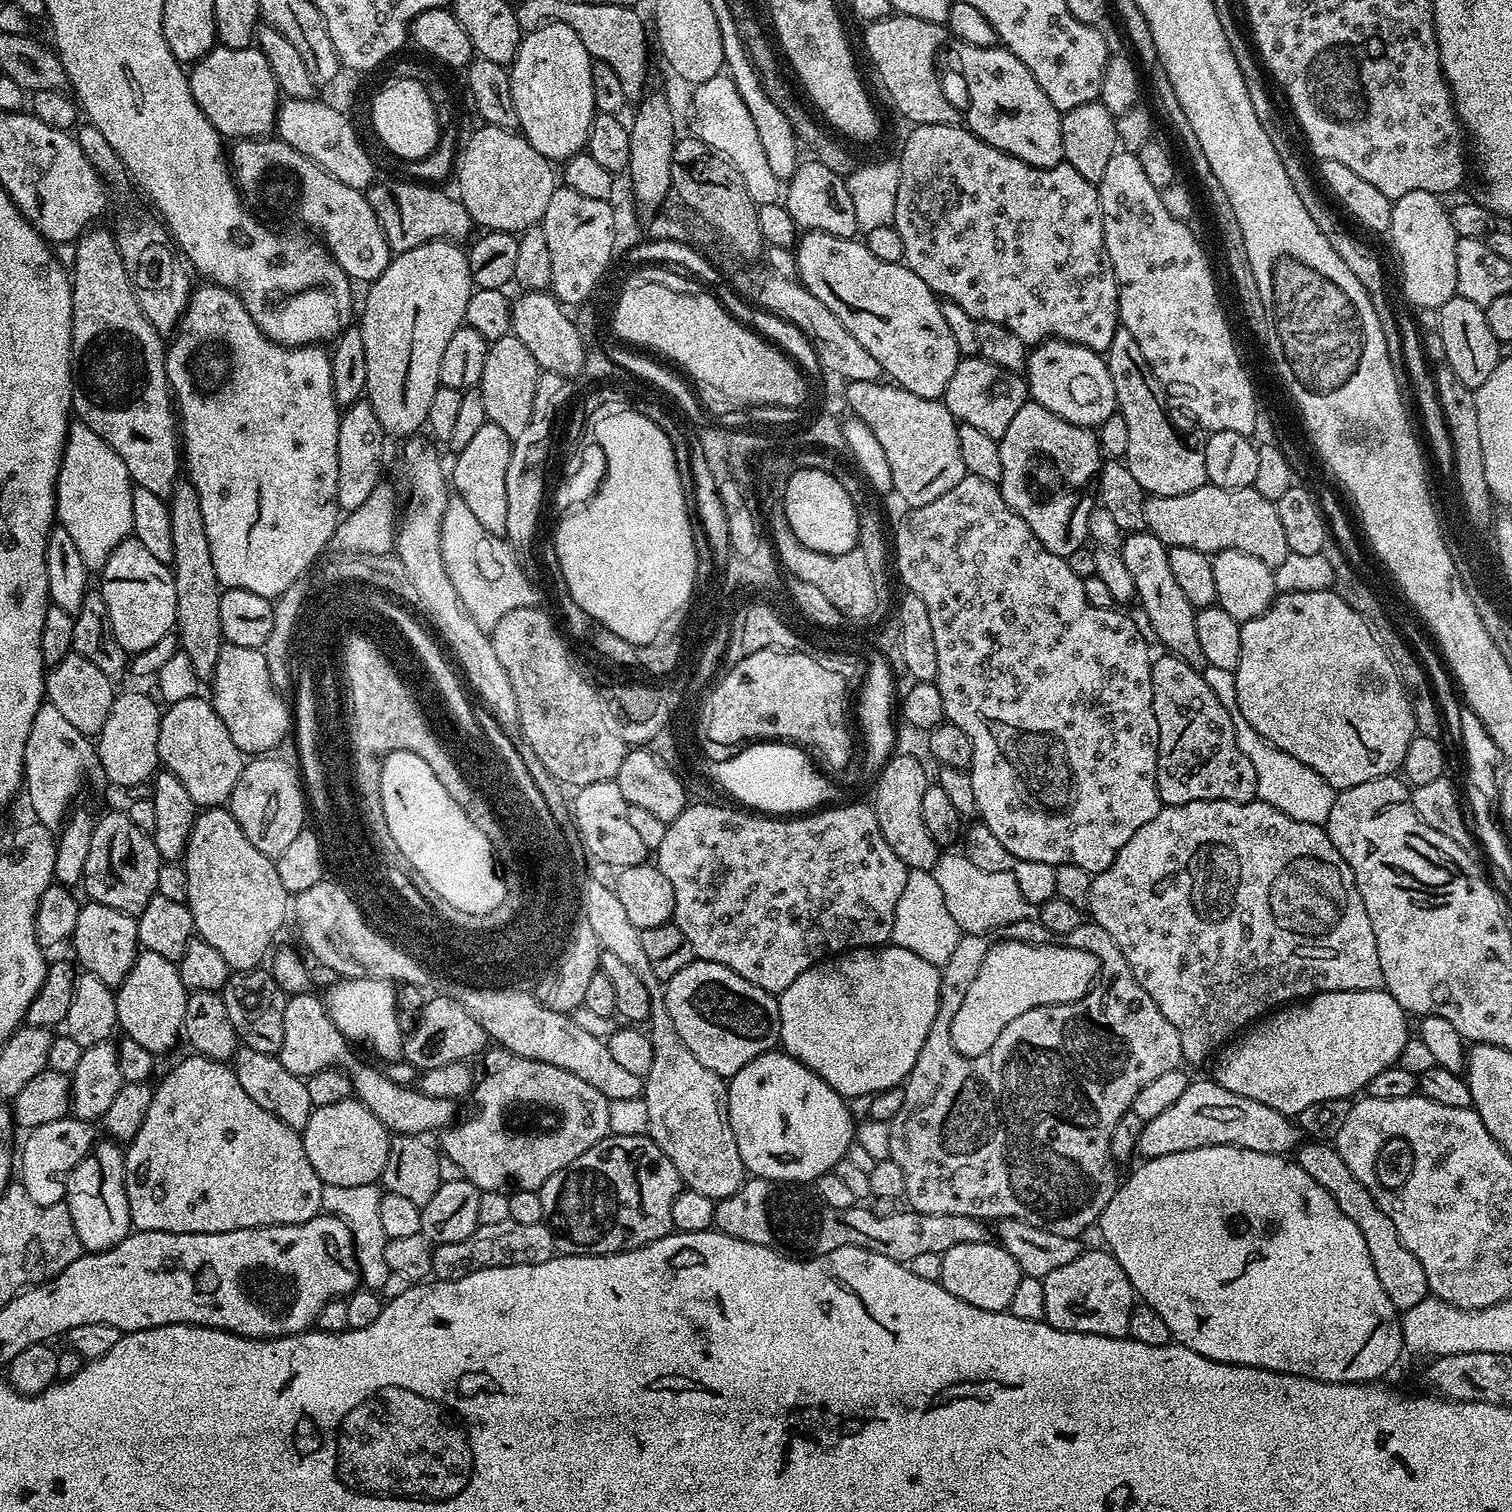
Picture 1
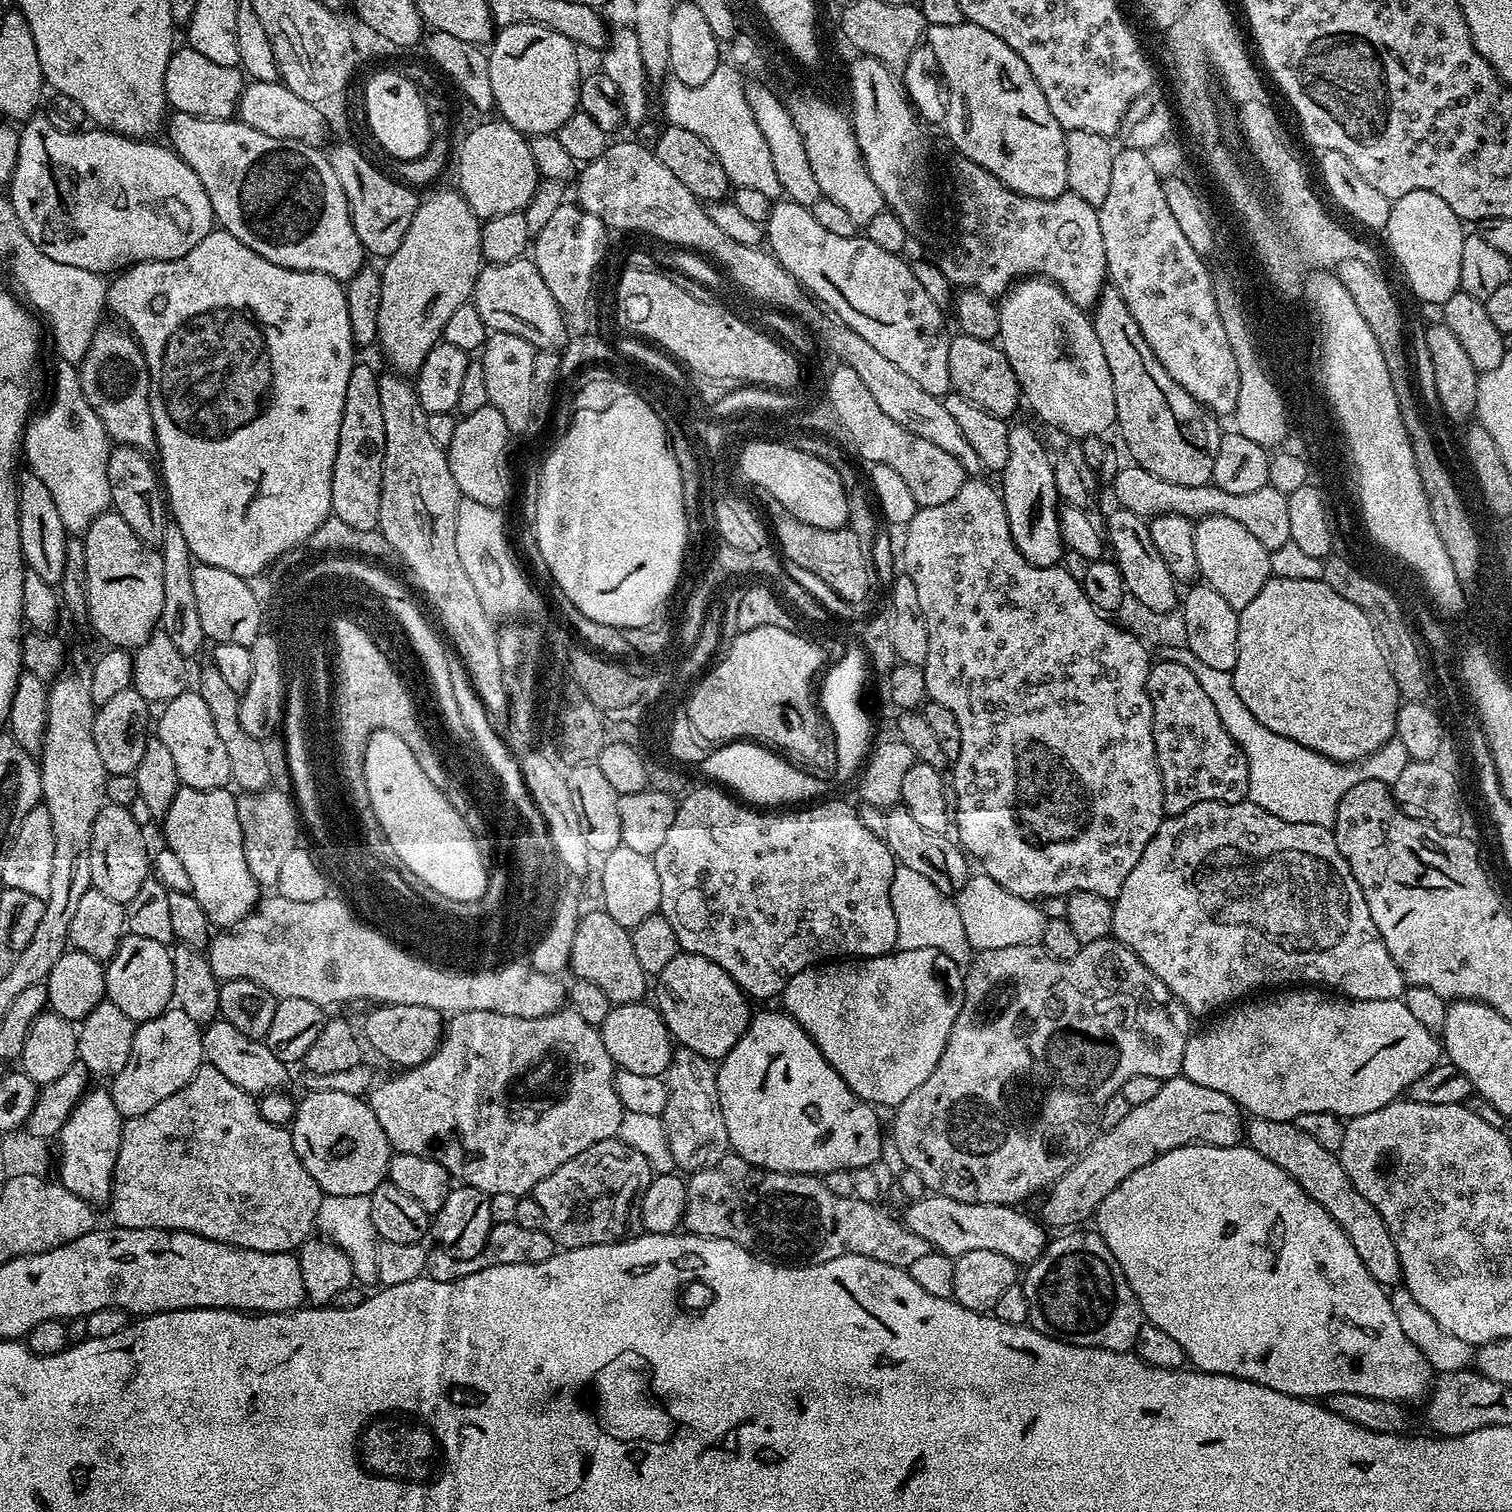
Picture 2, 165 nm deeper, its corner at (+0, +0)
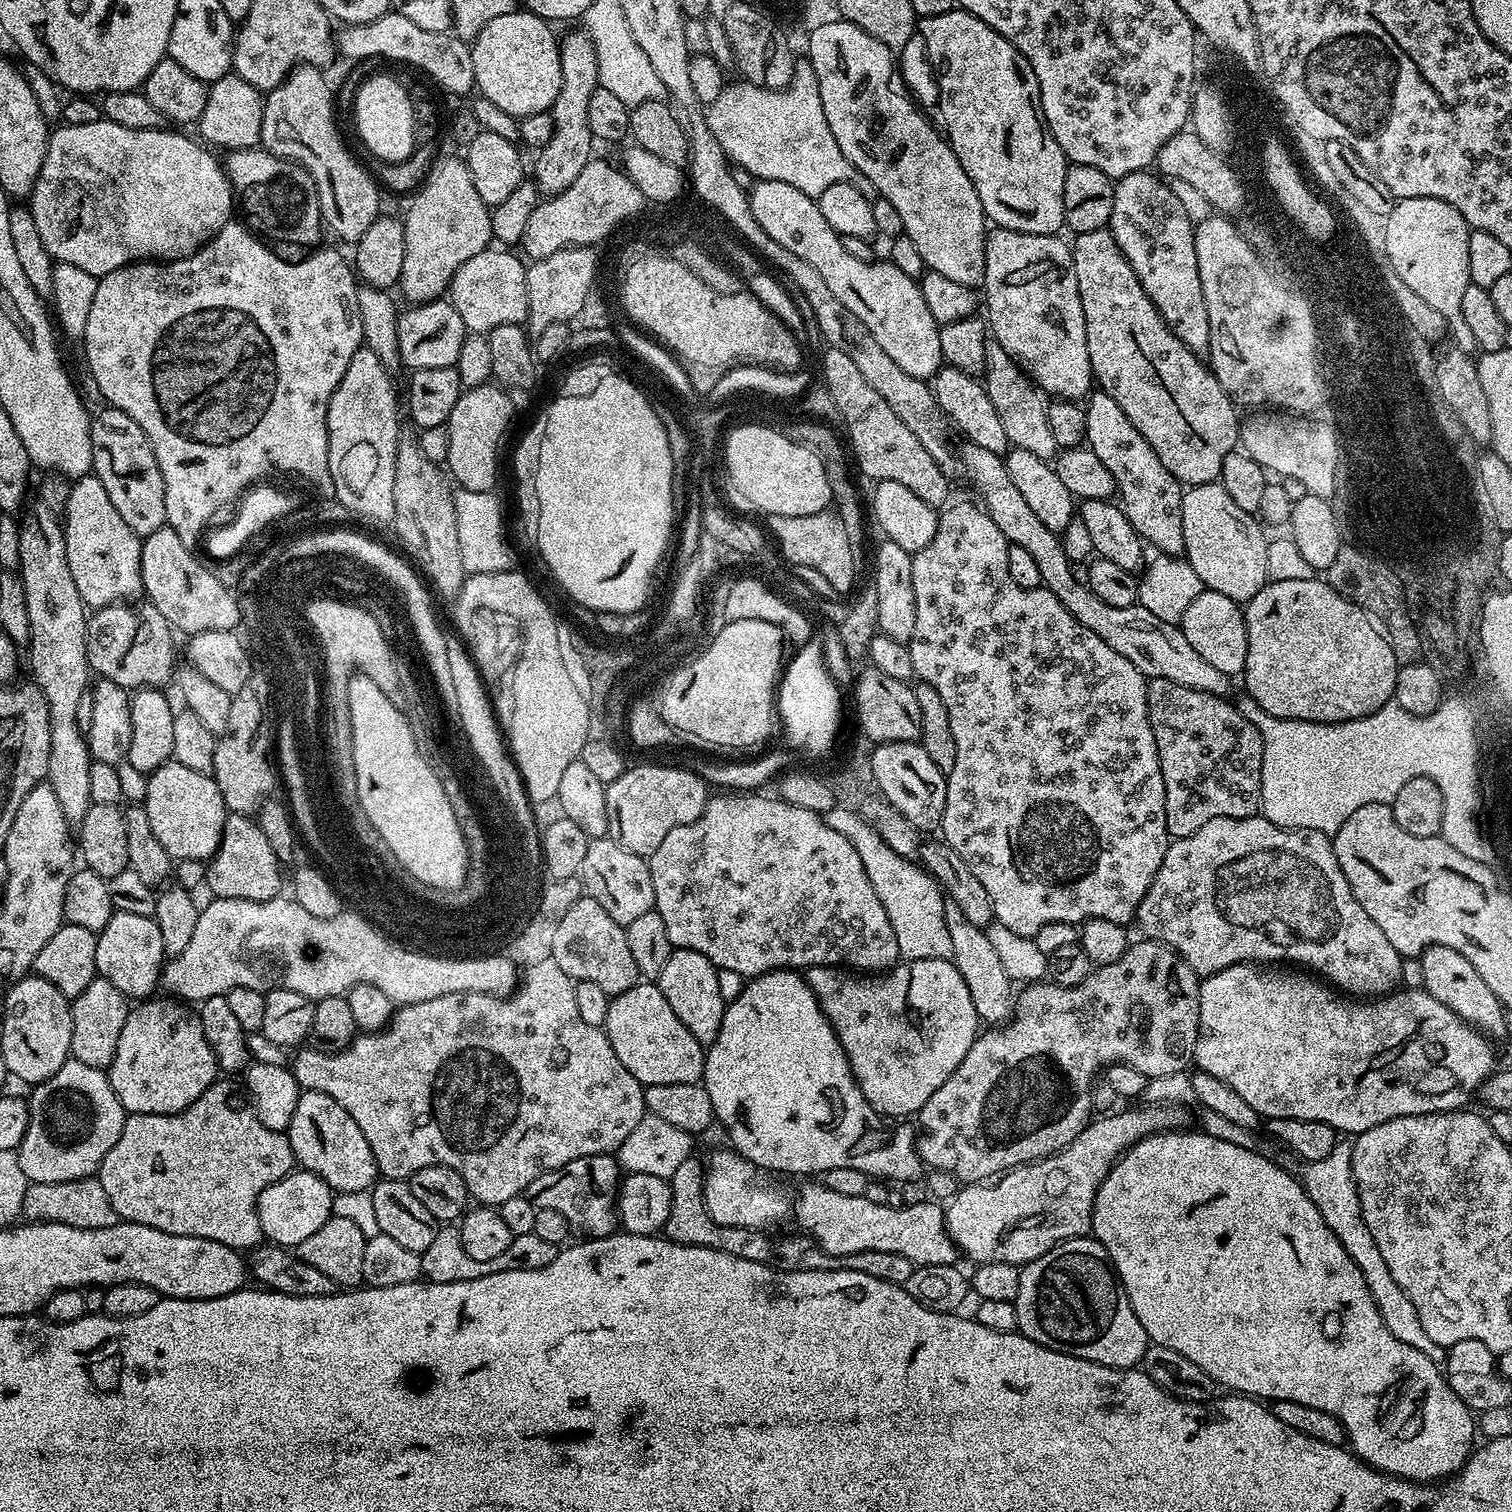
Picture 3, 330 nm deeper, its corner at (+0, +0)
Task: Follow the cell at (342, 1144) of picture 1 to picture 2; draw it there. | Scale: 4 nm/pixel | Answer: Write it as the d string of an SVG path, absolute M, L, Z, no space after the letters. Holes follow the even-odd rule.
M316 1091L304 1094L290 1125L295 1153L322 1193L371 1195L388 1175L392 1147L373 1108L363 1098L343 1092Z

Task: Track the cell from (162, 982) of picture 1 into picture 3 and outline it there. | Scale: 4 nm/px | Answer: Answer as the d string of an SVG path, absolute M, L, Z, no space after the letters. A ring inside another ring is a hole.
M113 911L110 922L96 938L96 970L103 979L114 982L125 998L148 998L162 980L166 953L162 946L162 930L155 919L142 914Z

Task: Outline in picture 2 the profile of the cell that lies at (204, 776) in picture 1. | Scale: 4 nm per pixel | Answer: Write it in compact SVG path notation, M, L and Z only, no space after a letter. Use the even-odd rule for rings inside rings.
M189 690L178 694L178 698L167 701L160 712L160 721L155 721L155 739L166 746L166 751L174 757L174 770L178 774L181 785L194 790L214 790L225 787L231 781L230 757L226 754L226 746L222 743L222 738L214 726L214 718L210 718L210 710L206 707L206 702L202 702L199 691Z

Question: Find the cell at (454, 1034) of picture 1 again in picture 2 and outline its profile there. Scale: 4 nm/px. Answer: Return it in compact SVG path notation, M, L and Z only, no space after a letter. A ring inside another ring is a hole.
M380 1004L364 1020L362 1036L384 1060L397 1064L397 1069L413 1068L426 1062L436 1053L437 1046L444 1035L445 1017L430 1006L406 1006L405 1004Z

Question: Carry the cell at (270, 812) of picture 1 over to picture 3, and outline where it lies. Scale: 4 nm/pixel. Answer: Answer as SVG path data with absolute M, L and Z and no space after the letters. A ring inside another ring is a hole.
M229 812L224 820L220 845L215 856L207 861L208 888L216 898L242 898L262 902L281 895L280 868L282 862L270 846L270 838L262 834L259 823L251 815Z

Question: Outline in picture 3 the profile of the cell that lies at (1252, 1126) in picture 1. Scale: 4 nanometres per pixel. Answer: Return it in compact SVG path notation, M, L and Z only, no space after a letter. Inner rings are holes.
M1143 1106L1134 1108L1130 1112L1113 1111L1111 1114L1101 1115L1100 1120L1093 1119L1060 1152L1047 1156L1044 1160L1033 1160L1030 1164L1020 1164L1012 1171L1003 1173L991 1182L979 1184L964 1184L960 1191L947 1201L944 1213L944 1229L950 1234L953 1244L961 1253L976 1260L977 1265L990 1262L1006 1262L1023 1266L1031 1260L1036 1260L1046 1250L1064 1240L1074 1240L1078 1236L1088 1236L1092 1230L1092 1207L1096 1191L1106 1174L1116 1165L1116 1161L1129 1148L1142 1138L1151 1136L1153 1132L1171 1132L1185 1127L1188 1116L1180 1106Z

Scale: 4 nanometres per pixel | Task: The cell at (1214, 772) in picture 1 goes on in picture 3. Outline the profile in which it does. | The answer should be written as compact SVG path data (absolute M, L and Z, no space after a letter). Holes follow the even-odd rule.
M1148 680L1148 717L1162 766L1169 837L1194 834L1212 818L1246 818L1260 812L1262 734L1237 710L1235 703L1228 702L1222 696L1178 686L1178 682Z

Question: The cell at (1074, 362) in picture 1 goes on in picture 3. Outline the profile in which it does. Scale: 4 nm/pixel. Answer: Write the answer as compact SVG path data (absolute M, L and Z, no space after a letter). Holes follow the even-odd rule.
M993 227L985 238L982 304L988 307L986 324L991 339L996 340L1006 354L1010 354L1014 363L1036 383L1036 387L1049 397L1080 402L1093 391L1094 377L1090 350L1086 350L1086 318L1082 314L1078 278L1074 278L1074 258L1069 241L1064 241L1062 237L1060 234L1043 236Z

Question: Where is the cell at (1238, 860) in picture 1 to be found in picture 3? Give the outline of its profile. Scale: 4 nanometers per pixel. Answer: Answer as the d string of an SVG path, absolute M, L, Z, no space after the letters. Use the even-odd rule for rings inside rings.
M1262 814L1246 818L1212 818L1210 822L1206 822L1206 826L1201 826L1194 834L1173 839L1169 843L1166 858L1162 860L1162 866L1158 870L1154 882L1150 882L1150 890L1146 890L1146 894L1138 906L1136 920L1138 925L1140 924L1141 930L1144 931L1141 933L1147 939L1170 945L1201 978L1213 976L1216 972L1226 970L1235 964L1289 960L1292 963L1289 965L1303 966L1305 969L1319 974L1325 981L1335 985L1341 993L1352 998L1383 998L1397 991L1402 984L1400 976L1402 958L1398 954L1398 950L1394 950L1394 946L1390 946L1386 934L1382 934L1382 930L1378 930L1378 922L1374 922L1374 918L1370 918L1370 914L1366 914L1366 910L1362 910L1358 898L1354 898L1354 894L1350 890L1350 882L1346 882L1346 874L1342 874L1342 866L1338 866L1338 858L1332 849L1329 833L1309 828L1283 828L1270 822Z

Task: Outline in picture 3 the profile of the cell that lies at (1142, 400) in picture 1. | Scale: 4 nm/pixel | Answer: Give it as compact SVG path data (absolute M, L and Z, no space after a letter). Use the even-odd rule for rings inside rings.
M1099 228L1079 233L1075 239L1076 241L1073 239L1070 244L1074 258L1074 278L1078 278L1078 294L1082 298L1082 314L1086 318L1086 350L1090 350L1090 366L1099 391L1110 394L1110 398L1114 398L1114 402L1118 402L1118 406L1122 406L1126 418L1130 418L1130 422L1134 422L1134 430L1138 430L1138 434L1142 434L1142 438L1146 438L1146 442L1150 442L1150 446L1153 448L1154 454L1158 454L1162 466L1166 466L1166 470L1170 470L1170 474L1174 474L1174 478L1180 481L1181 485L1211 484L1219 481L1222 462L1226 462L1228 455L1237 451L1238 448L1242 420L1241 417L1236 417L1237 405L1232 397L1226 394L1226 390L1222 390L1211 367L1197 353L1190 351L1168 329L1162 314L1158 314L1154 302L1150 302L1146 290L1142 290L1142 282L1138 282L1138 274L1134 274L1130 262L1122 254L1122 250L1118 250L1118 242L1114 242L1112 233L1107 228Z

